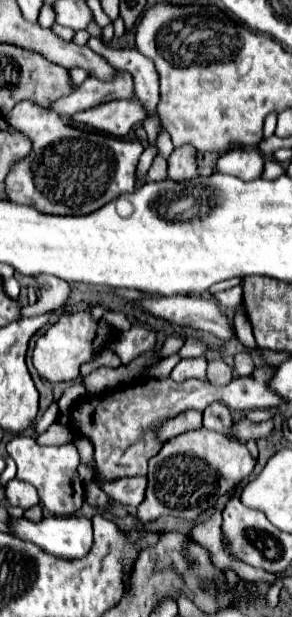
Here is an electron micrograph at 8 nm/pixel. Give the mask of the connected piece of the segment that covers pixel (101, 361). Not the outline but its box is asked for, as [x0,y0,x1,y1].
[82,349,120,375]

